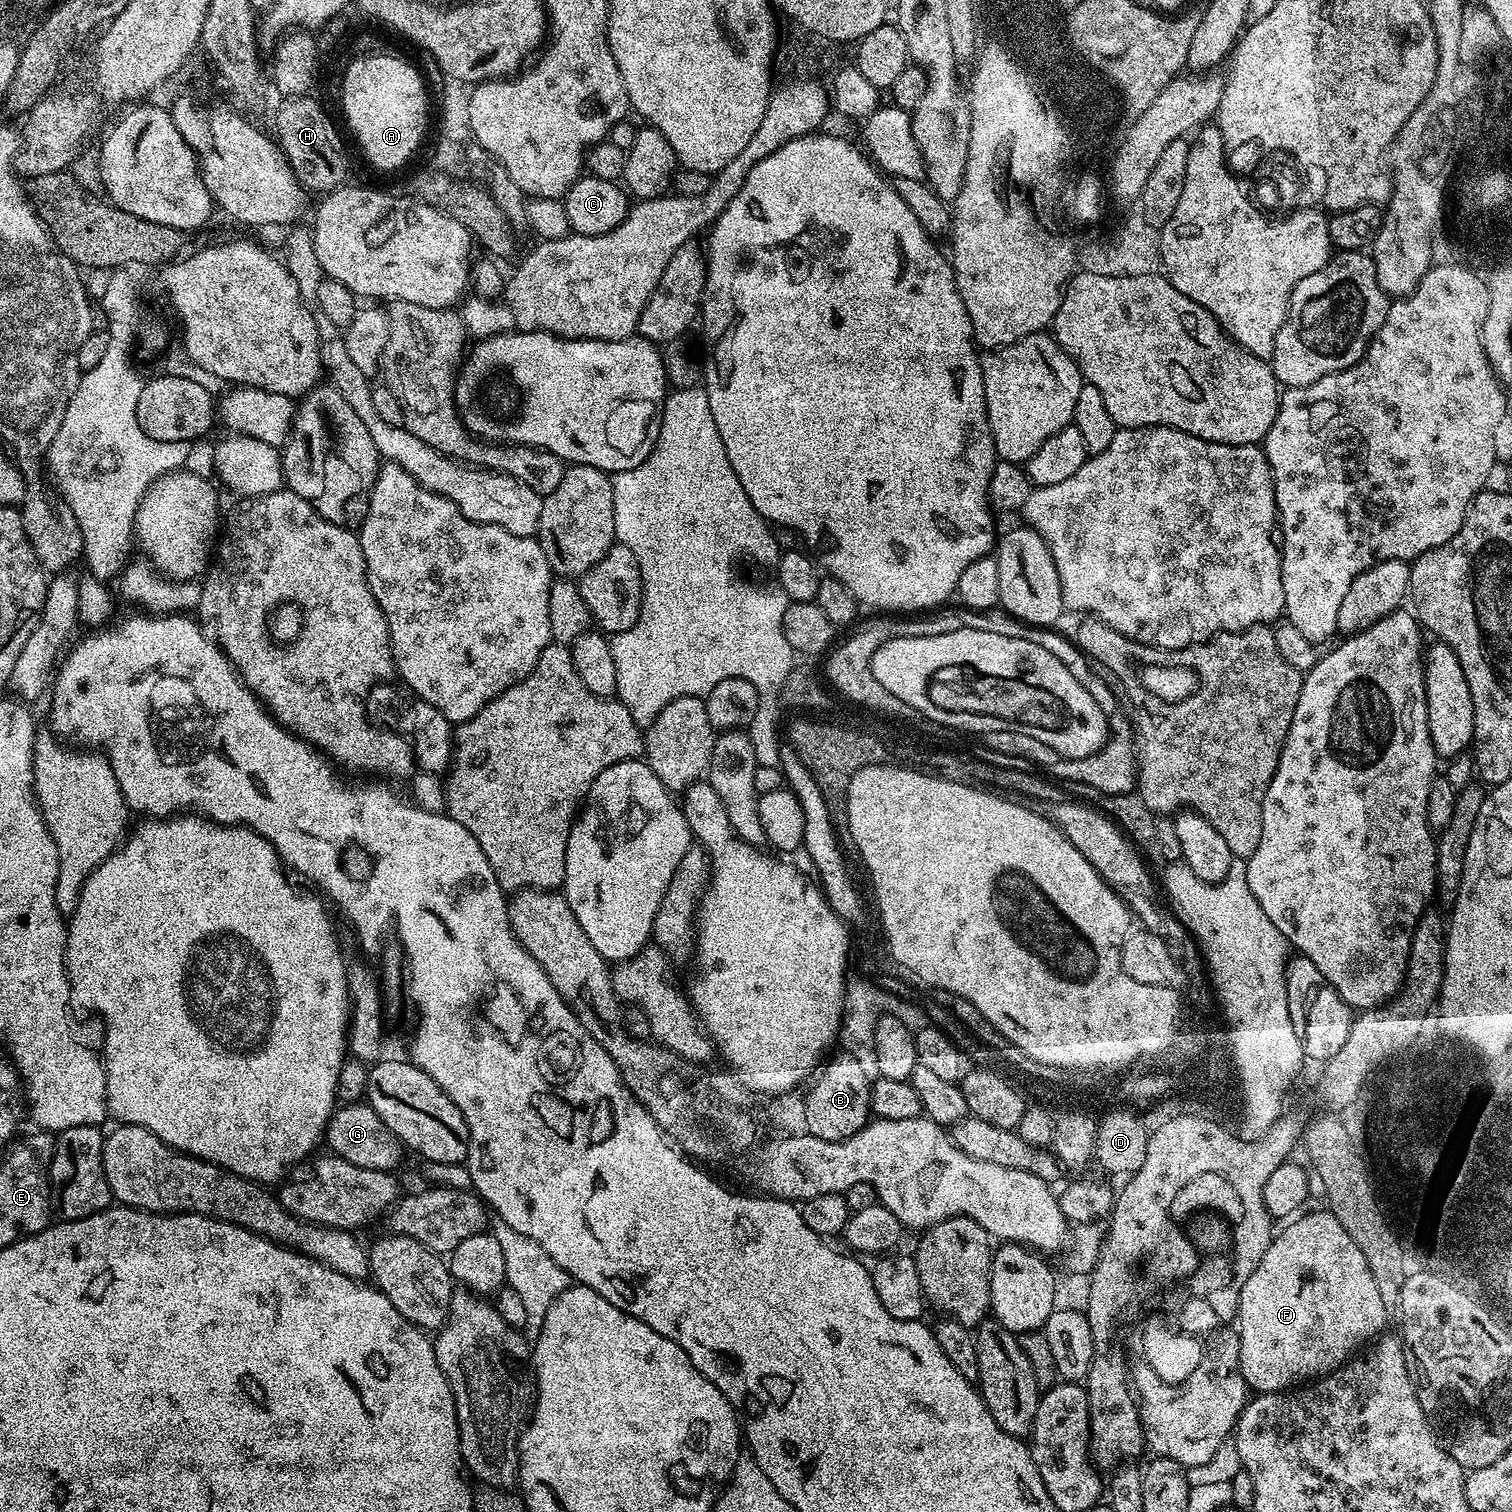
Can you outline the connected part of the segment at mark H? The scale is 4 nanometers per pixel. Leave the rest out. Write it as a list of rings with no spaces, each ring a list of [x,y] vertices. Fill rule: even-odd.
[[[312,94],[294,96],[283,101],[284,105],[276,112],[276,132],[274,139],[280,145],[281,152],[287,158],[288,164],[297,180],[304,185],[305,189],[316,191],[316,194],[327,194],[334,188],[339,188],[345,183],[344,175],[348,168],[344,165],[344,148],[340,145],[340,136],[332,125],[330,117],[324,113],[324,108],[312,97]]]

